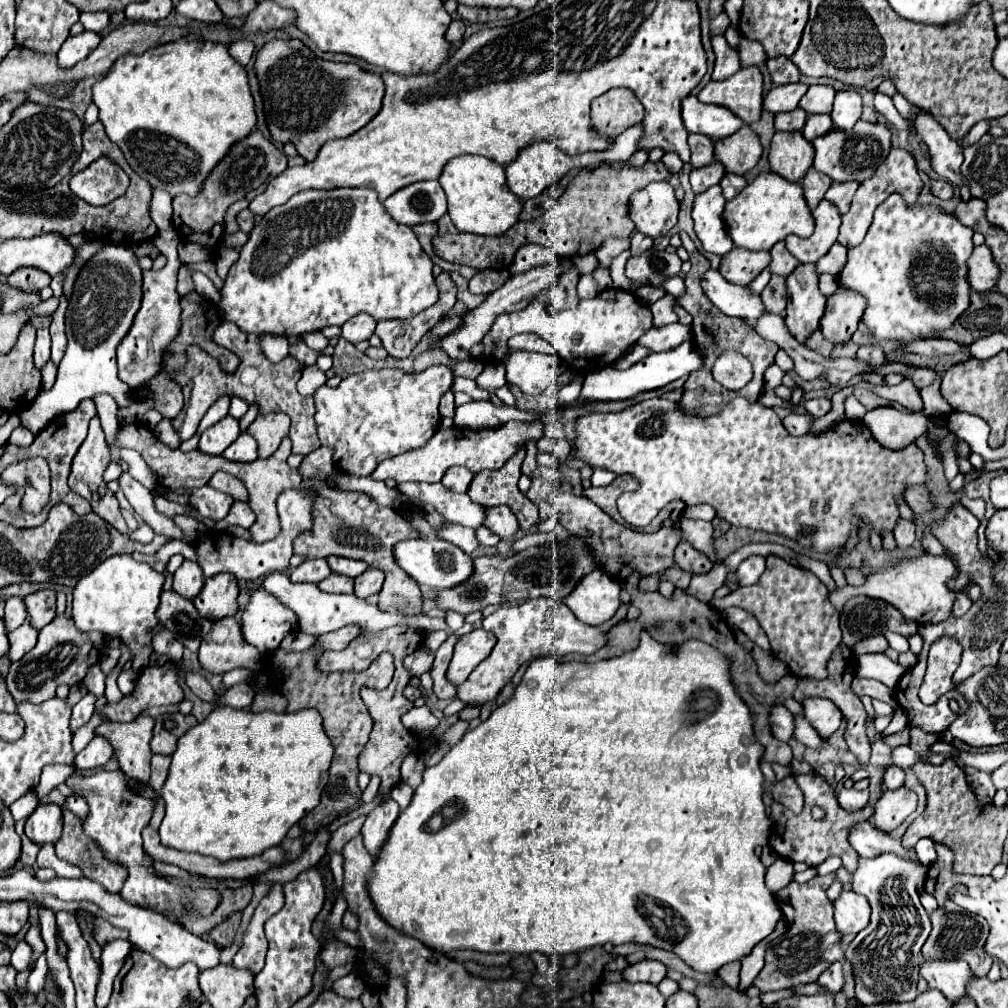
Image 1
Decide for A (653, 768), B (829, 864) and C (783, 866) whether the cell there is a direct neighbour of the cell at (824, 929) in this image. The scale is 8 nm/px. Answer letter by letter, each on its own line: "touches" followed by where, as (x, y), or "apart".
A: touches (778, 905)
B: touches (827, 874)
C: touches (783, 887)

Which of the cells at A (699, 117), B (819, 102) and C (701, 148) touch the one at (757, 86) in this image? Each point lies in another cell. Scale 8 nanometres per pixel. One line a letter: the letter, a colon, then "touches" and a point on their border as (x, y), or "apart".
A: touches (721, 106)
B: apart
C: apart

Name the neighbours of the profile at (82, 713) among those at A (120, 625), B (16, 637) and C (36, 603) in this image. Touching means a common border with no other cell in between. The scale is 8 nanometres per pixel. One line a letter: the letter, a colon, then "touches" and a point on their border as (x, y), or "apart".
A: apart
B: apart
C: apart

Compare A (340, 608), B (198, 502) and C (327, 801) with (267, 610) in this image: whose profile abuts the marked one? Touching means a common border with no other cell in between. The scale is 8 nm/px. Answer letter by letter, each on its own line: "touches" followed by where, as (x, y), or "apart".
A: touches (282, 604)
B: apart
C: touches (272, 650)

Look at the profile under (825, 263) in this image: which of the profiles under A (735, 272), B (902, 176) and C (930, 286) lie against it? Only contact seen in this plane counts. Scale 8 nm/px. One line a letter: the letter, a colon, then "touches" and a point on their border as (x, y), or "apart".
A: apart
B: touches (842, 244)
C: touches (845, 261)

